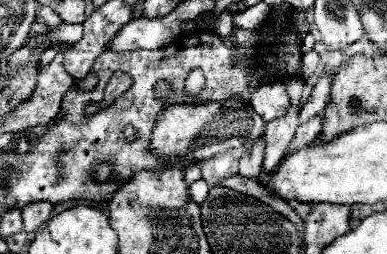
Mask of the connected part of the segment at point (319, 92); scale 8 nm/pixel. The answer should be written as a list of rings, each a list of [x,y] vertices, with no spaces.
[[[323,75],[315,83],[315,87],[313,87],[309,99],[305,101],[305,105],[299,109],[299,125],[307,123],[309,119],[323,113],[325,105],[329,103],[329,93],[331,93],[331,75]]]

